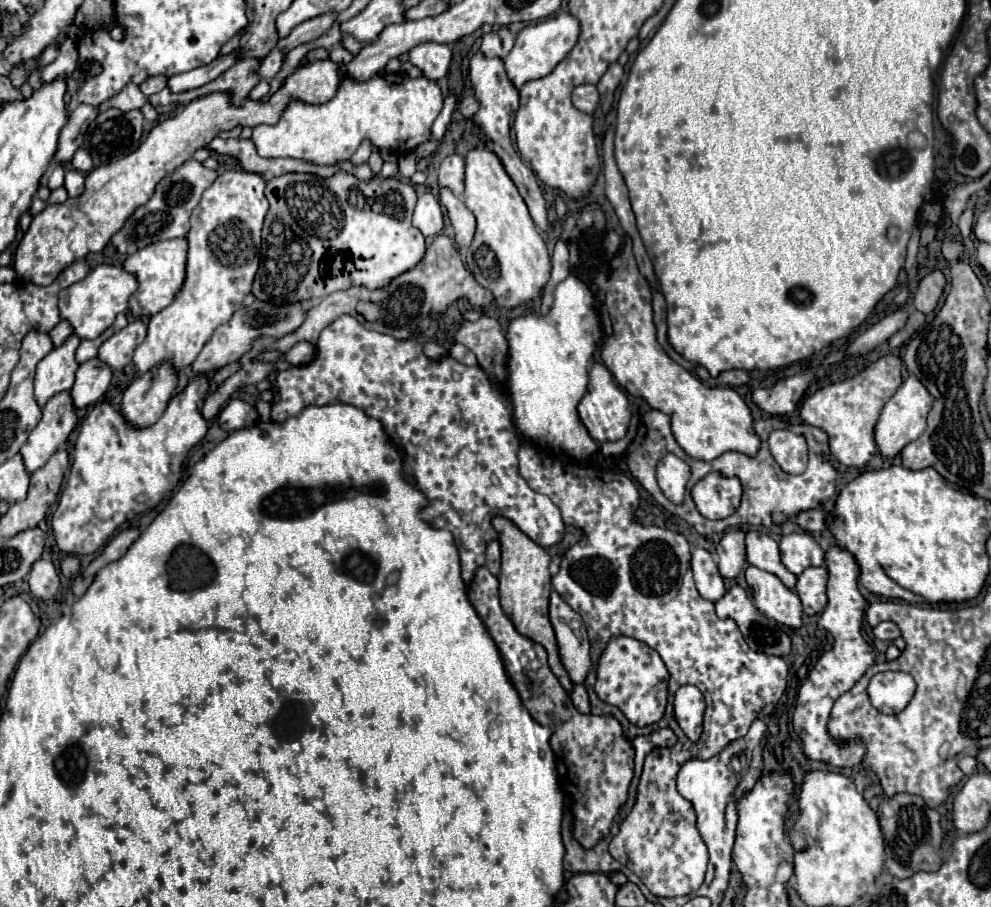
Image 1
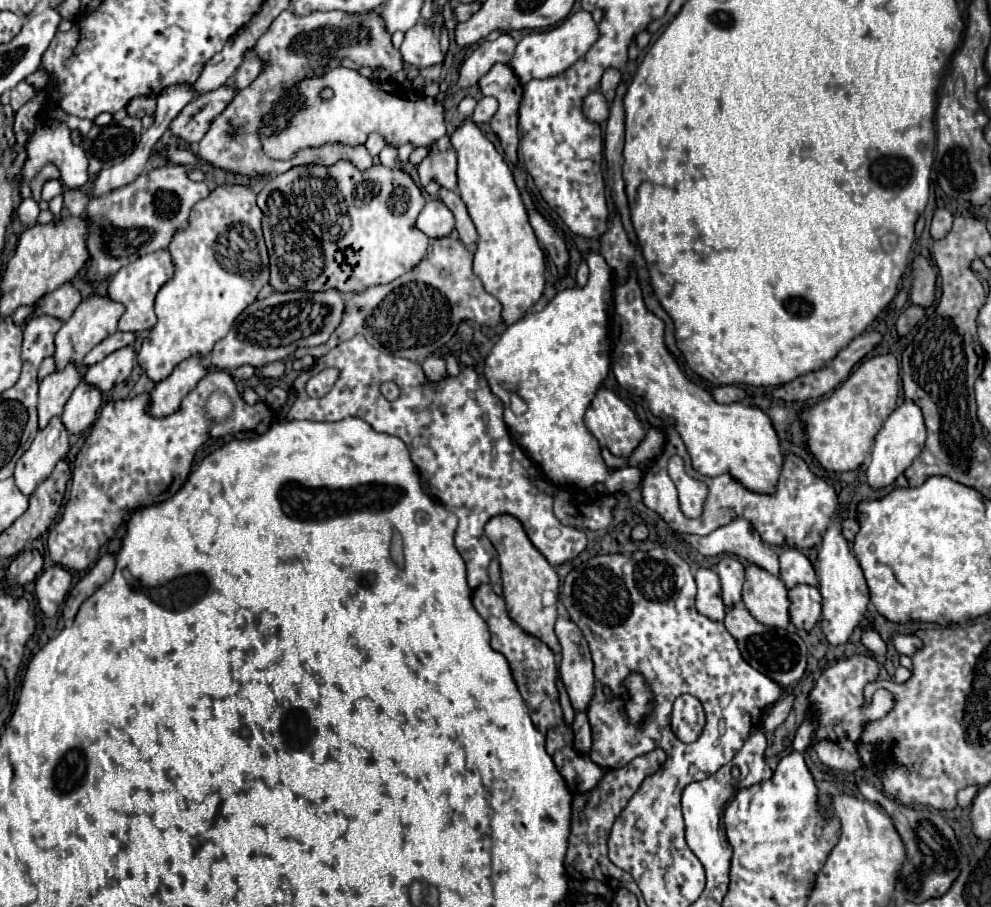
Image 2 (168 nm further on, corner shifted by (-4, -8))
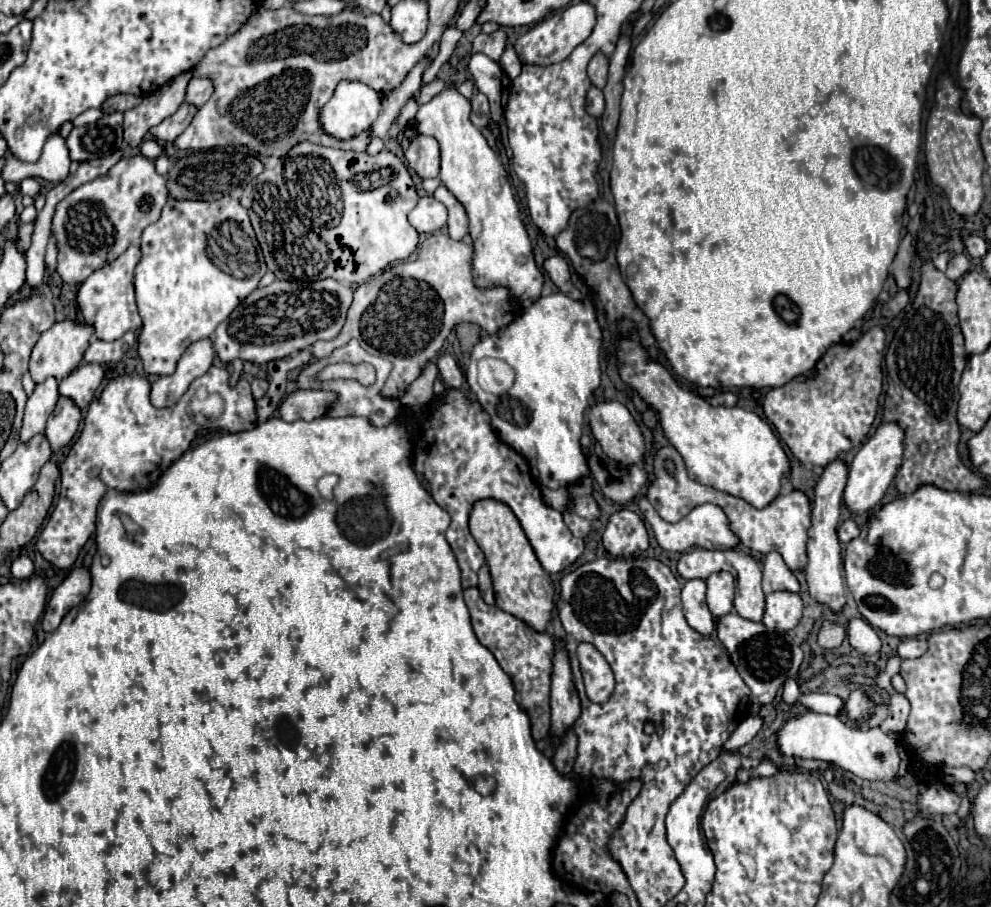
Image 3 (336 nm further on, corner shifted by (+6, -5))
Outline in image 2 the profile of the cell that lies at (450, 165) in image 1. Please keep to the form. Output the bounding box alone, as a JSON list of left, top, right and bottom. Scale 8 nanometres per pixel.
[419,147,457,189]

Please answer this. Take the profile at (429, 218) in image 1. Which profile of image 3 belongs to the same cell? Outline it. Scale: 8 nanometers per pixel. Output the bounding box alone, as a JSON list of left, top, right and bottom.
[409,196,447,232]

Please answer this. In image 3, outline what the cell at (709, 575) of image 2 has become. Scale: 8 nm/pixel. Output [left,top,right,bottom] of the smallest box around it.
[683,580,715,636]

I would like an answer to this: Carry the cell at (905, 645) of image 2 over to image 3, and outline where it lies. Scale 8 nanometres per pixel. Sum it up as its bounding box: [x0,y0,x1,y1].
[897,638,927,658]

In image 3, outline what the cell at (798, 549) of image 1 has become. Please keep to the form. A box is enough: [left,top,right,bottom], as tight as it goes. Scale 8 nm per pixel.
[763,552,799,594]

